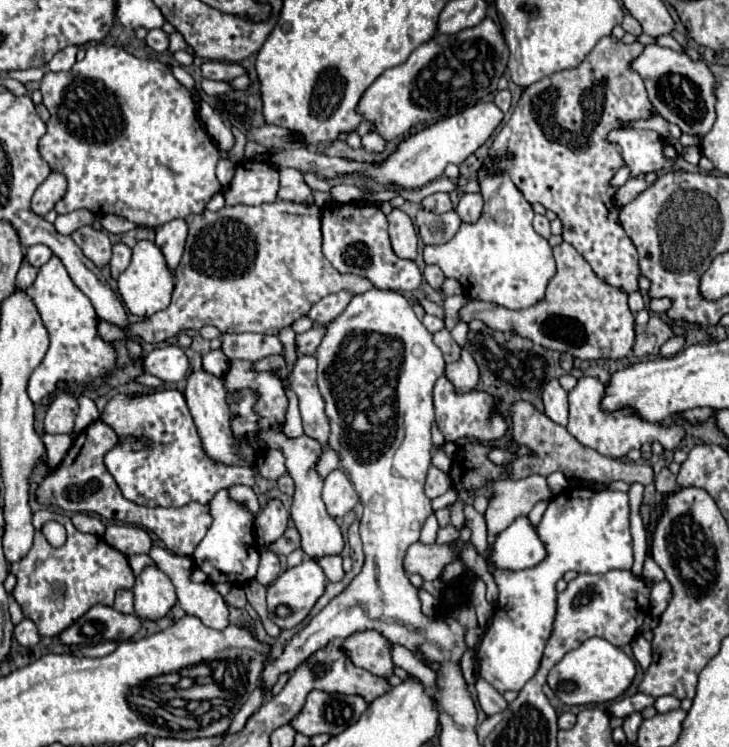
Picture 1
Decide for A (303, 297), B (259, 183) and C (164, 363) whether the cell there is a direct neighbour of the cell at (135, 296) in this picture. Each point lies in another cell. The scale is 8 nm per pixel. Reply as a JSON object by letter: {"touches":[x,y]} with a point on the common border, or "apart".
{"A":{"touches":[170,300]},"B":"apart","C":"apart"}

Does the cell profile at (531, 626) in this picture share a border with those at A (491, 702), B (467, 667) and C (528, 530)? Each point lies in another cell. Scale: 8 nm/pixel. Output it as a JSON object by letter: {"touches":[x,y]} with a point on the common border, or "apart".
{"A":{"touches":[490,685]},"B":{"touches":[476,664]},"C":{"touches":[536,564]}}

